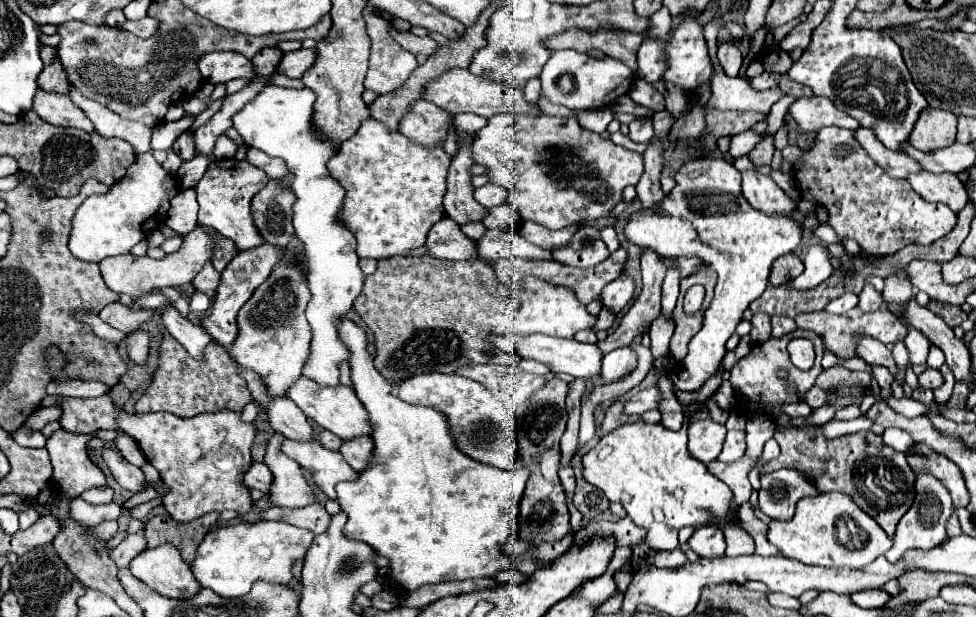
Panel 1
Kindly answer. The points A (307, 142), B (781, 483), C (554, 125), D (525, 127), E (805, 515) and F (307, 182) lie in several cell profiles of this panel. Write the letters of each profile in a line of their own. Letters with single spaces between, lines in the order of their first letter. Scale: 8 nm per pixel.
A F
B
C D
E

